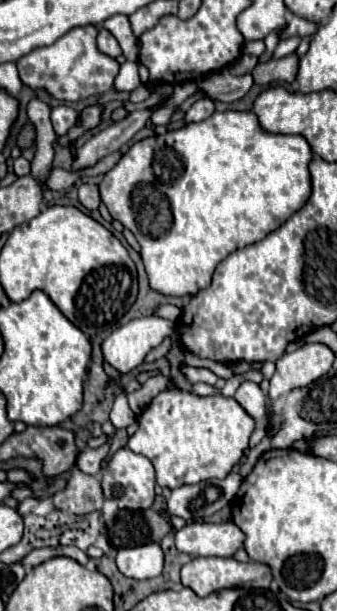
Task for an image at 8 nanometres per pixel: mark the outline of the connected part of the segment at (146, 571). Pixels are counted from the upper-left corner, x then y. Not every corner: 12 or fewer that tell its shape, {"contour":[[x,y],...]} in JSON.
{"contour":[[158,543],[120,549],[118,569],[132,579],[162,573]]}

